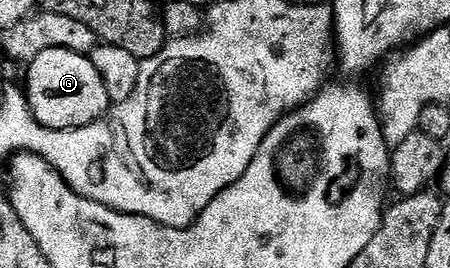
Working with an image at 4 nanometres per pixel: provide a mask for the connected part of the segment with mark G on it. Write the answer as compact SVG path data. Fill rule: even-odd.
M55 48L54 50L42 50L38 58L34 58L27 65L28 68L28 88L26 84L26 95L28 107L40 128L48 128L51 132L72 132L76 128L84 128L87 124L93 124L95 120L105 119L107 110L110 108L106 82L102 74L94 66L91 55L65 48Z

